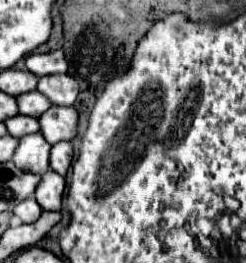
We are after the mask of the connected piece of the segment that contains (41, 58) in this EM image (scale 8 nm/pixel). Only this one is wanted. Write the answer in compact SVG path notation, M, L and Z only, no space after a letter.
M52 51L52 53L32 53L26 57L26 69L32 71L38 77L50 75L50 73L66 73L68 63L64 59L64 51Z

